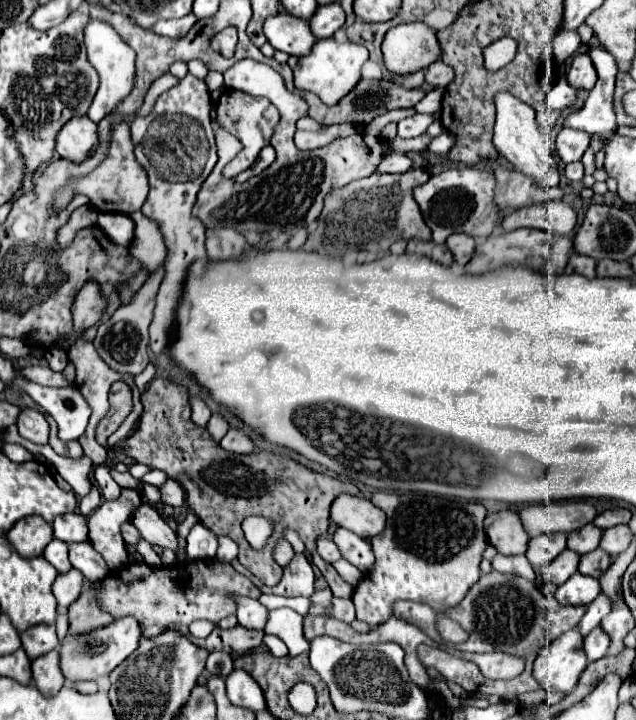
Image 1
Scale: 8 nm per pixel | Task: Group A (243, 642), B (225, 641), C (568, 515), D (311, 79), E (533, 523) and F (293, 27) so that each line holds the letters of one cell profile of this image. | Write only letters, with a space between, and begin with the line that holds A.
A B
C E
D
F

